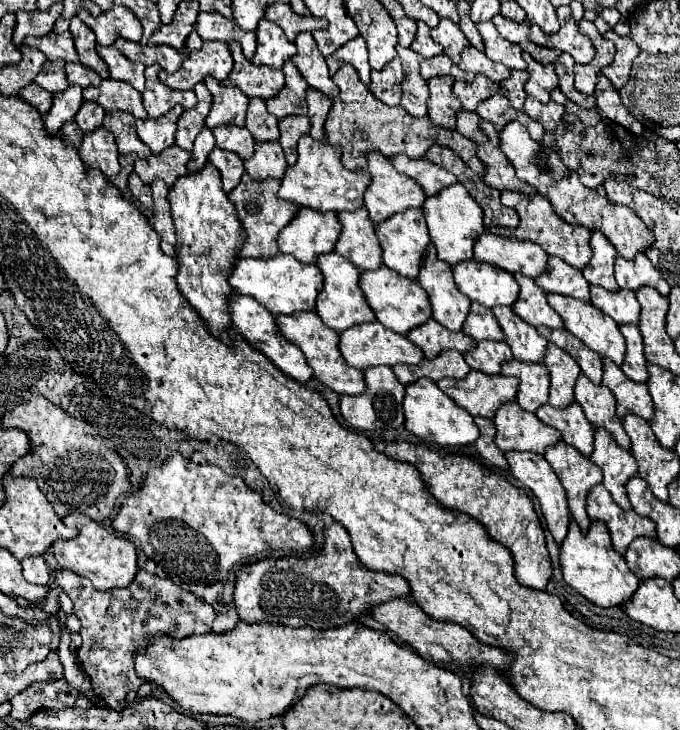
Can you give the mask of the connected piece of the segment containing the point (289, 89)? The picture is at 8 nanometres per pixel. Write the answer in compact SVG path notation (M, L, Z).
M292 61L284 63L282 71L286 75L286 85L276 97L266 101L268 113L272 113L278 119L284 119L288 115L306 115L308 113L308 107L306 107L308 83L304 81L304 77L300 75L300 71L294 67Z

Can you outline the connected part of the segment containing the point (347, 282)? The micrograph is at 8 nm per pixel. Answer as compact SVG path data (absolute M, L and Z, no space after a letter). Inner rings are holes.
M326 253L326 255L318 257L316 265L324 275L324 289L318 293L318 299L316 299L316 313L320 315L324 325L328 325L336 333L340 333L340 331L344 331L344 329L348 329L352 325L368 323L368 321L376 319L374 311L370 309L370 305L366 303L366 299L364 299L364 295L362 295L362 291L358 287L360 271L350 261L342 259L336 253Z

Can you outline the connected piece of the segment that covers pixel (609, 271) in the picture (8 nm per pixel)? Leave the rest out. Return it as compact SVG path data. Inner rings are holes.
M594 231L590 237L590 247L592 247L592 259L590 263L582 269L584 277L592 285L600 285L604 289L616 291L618 283L614 279L614 259L616 259L616 249L600 231Z

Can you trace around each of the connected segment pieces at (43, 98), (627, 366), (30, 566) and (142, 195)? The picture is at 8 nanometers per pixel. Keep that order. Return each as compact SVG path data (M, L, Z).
M30 83L28 87L22 87L22 91L18 93L24 101L28 101L30 105L34 105L42 115L48 113L50 105L52 105L52 93L44 91L38 83Z
M620 325L620 333L626 339L626 357L622 363L622 371L636 383L646 383L648 369L644 359L644 345L638 325Z
M28 557L22 561L22 567L24 567L24 579L28 583L46 585L50 581L50 573L48 573L44 557Z
M136 173L130 175L128 189L130 189L130 197L132 197L132 201L136 205L140 205L144 209L152 209L152 193L150 193L150 187L144 185Z

